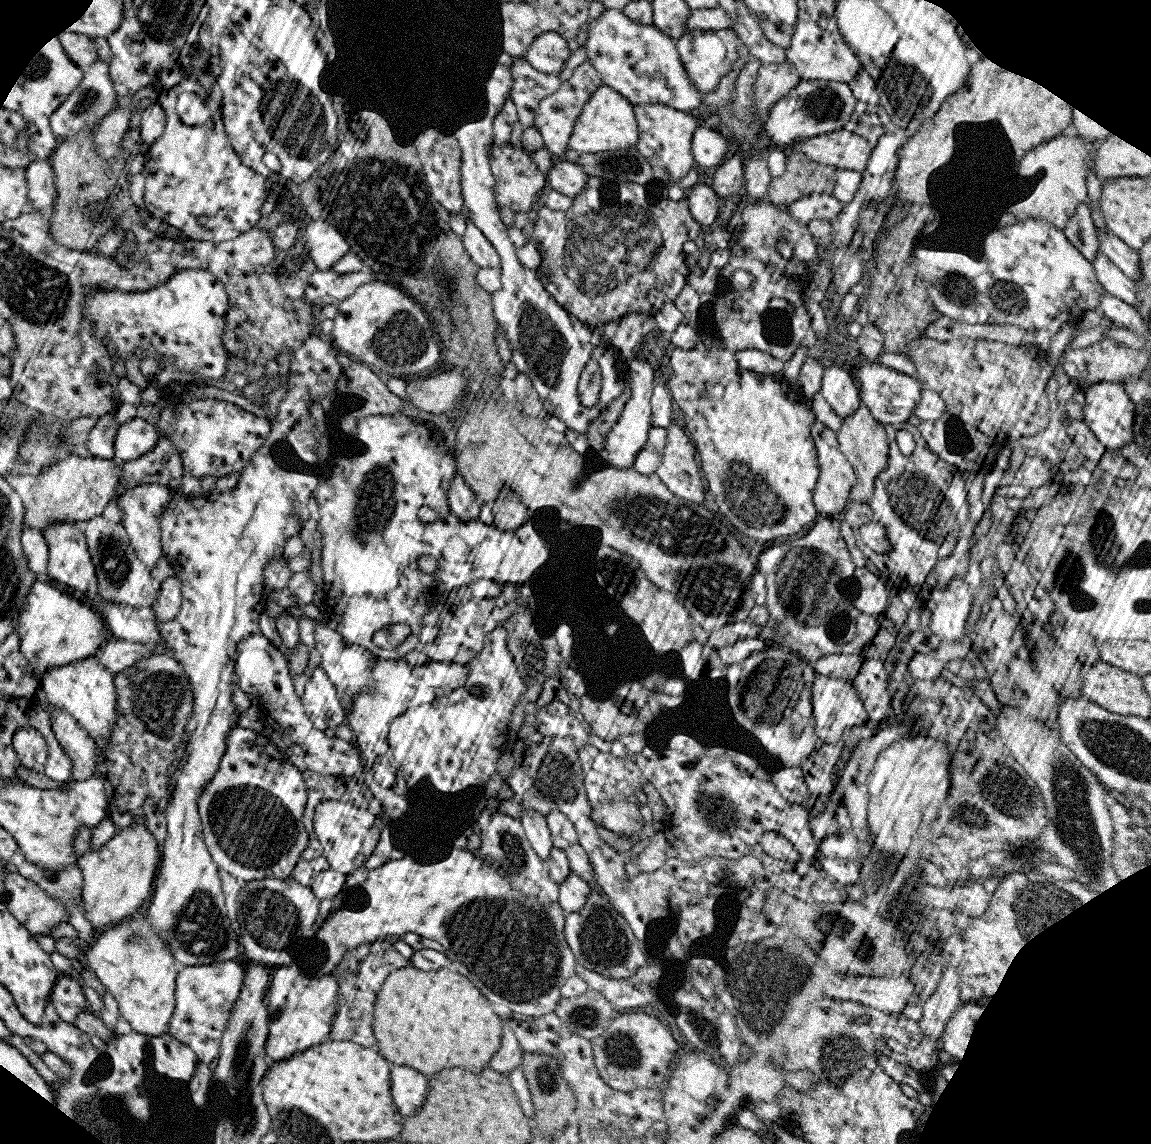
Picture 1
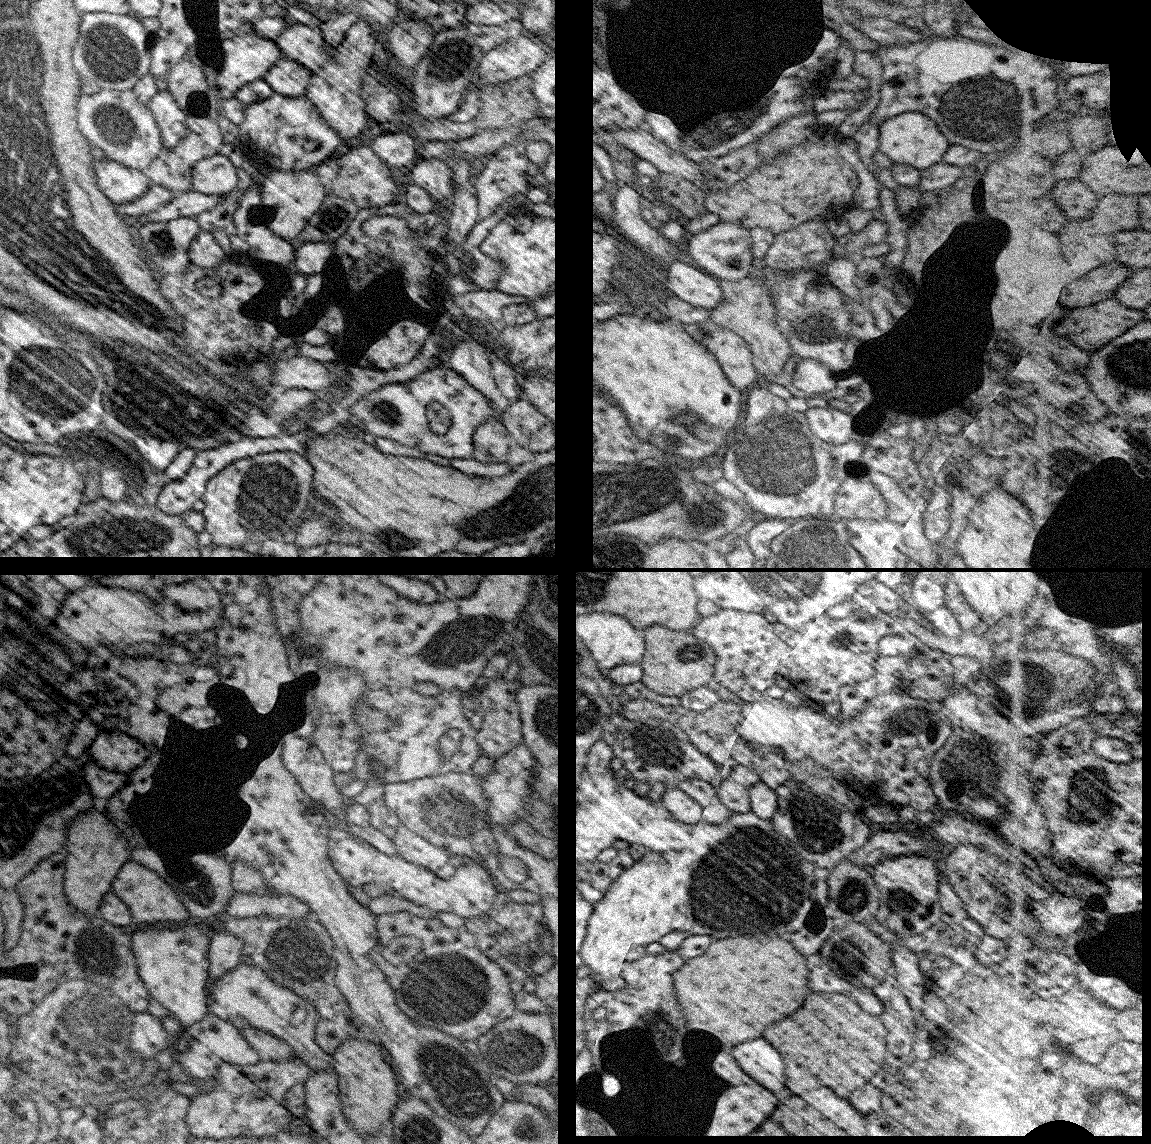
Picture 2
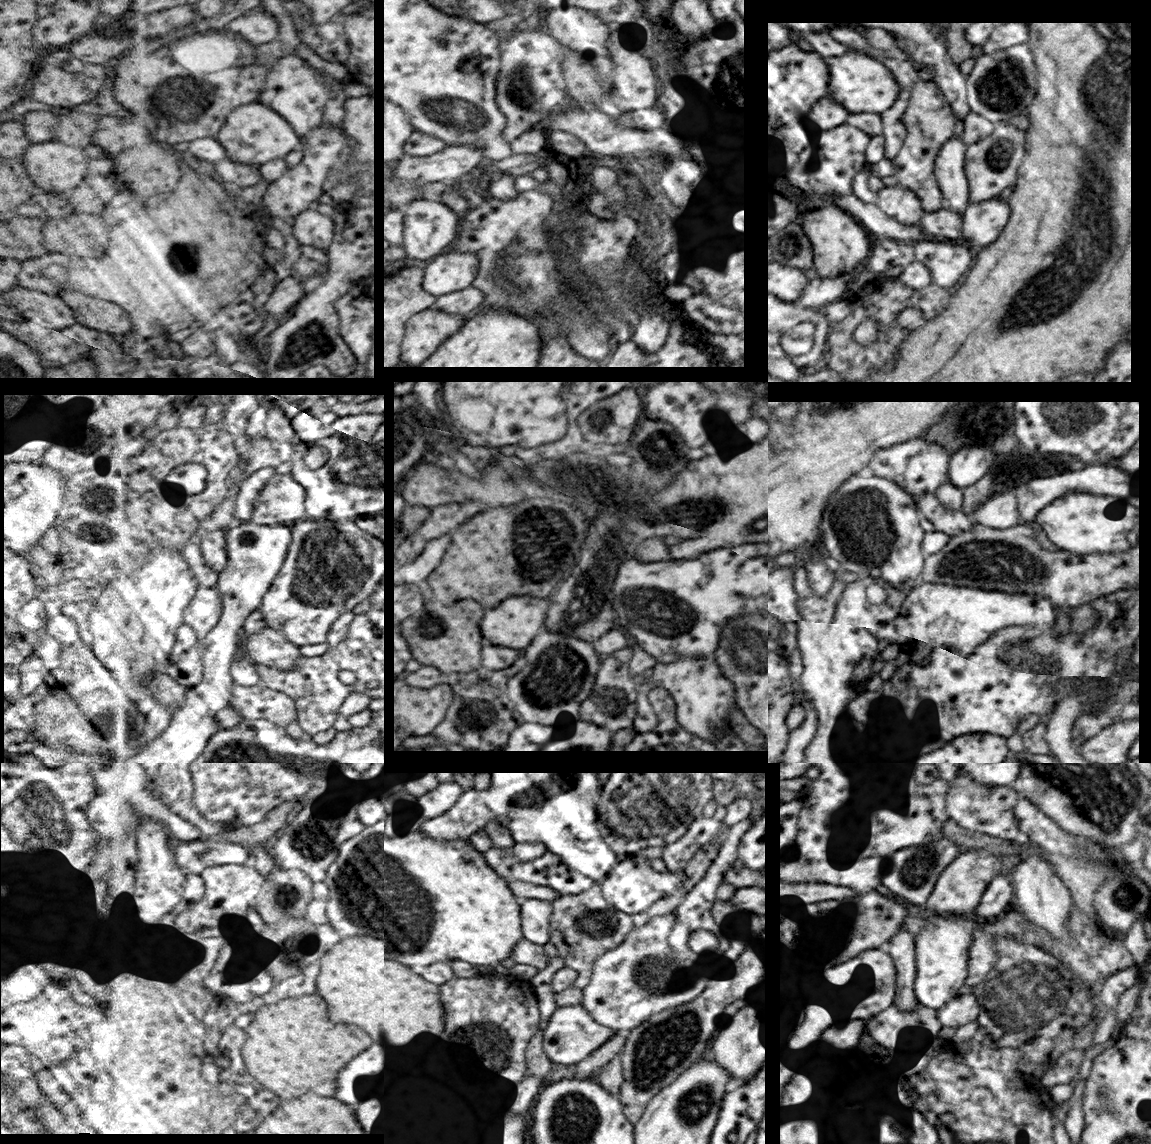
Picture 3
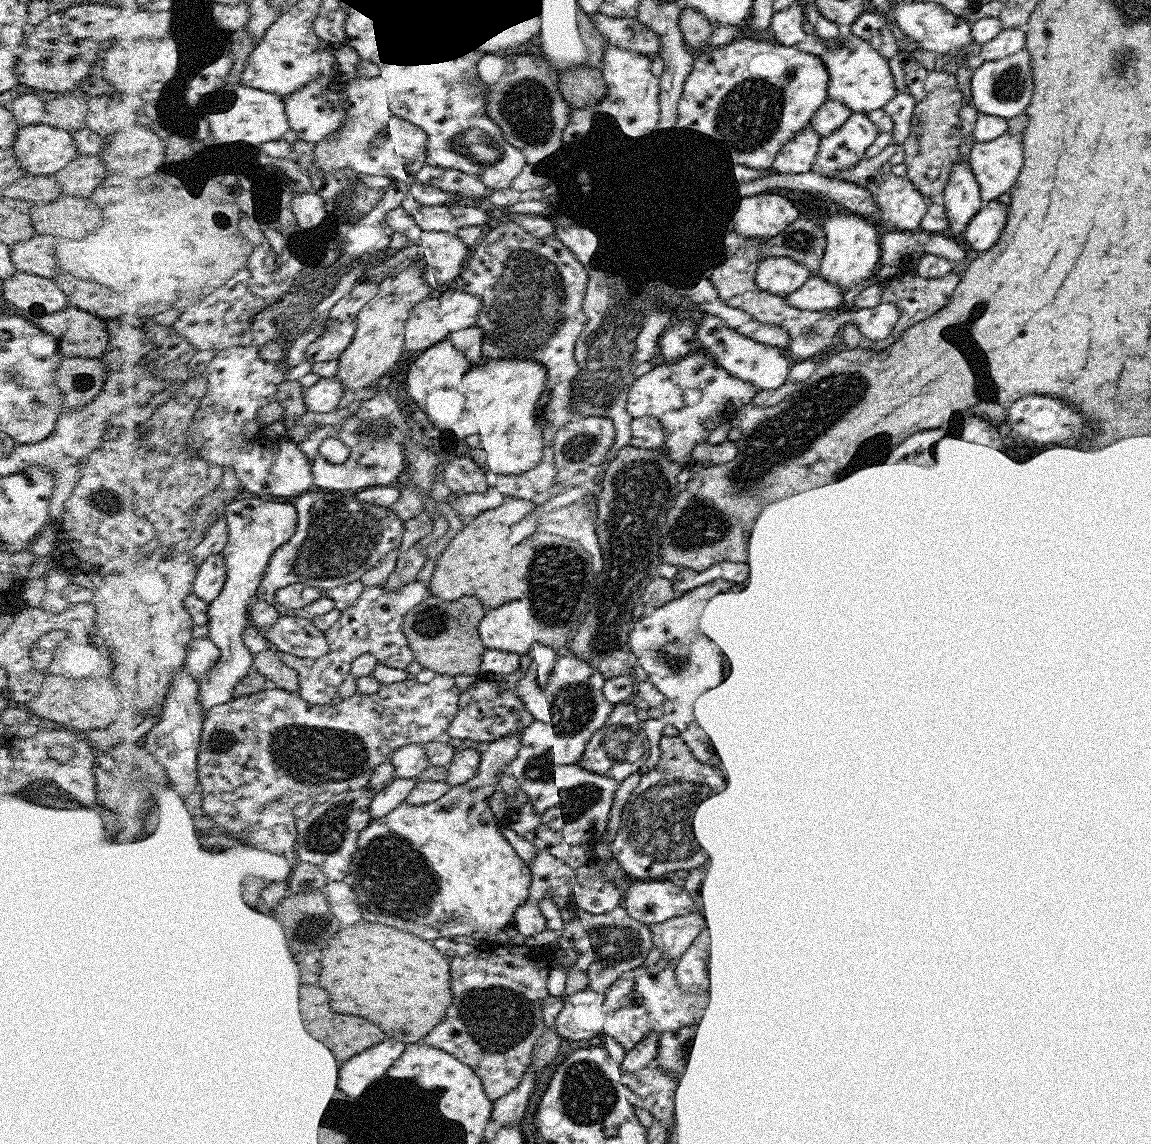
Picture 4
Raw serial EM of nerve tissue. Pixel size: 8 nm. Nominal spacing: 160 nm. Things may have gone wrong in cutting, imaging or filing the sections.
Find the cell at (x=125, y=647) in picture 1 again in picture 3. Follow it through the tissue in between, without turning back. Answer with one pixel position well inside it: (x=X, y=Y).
(x=903, y=947)

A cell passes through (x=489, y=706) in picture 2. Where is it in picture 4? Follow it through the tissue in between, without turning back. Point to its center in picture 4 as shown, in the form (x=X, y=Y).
(x=620, y=748)

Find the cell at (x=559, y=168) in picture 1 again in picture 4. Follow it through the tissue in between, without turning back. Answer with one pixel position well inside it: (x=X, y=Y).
(x=780, y=276)

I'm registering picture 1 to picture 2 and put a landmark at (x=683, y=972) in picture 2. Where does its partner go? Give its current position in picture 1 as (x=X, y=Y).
(x=406, y=974)

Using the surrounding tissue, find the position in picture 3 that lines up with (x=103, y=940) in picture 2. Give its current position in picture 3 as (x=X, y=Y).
(x=1017, y=917)

